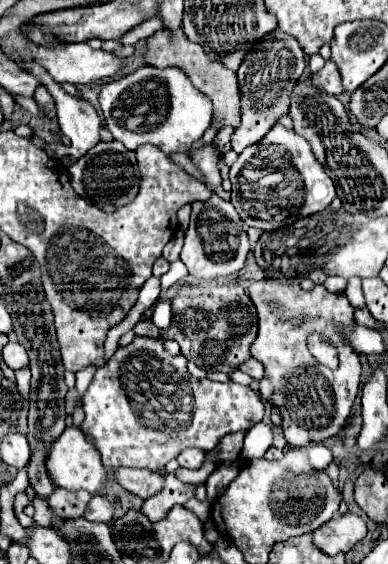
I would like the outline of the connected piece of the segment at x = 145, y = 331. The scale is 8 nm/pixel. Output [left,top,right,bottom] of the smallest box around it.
[134,320,160,338]

